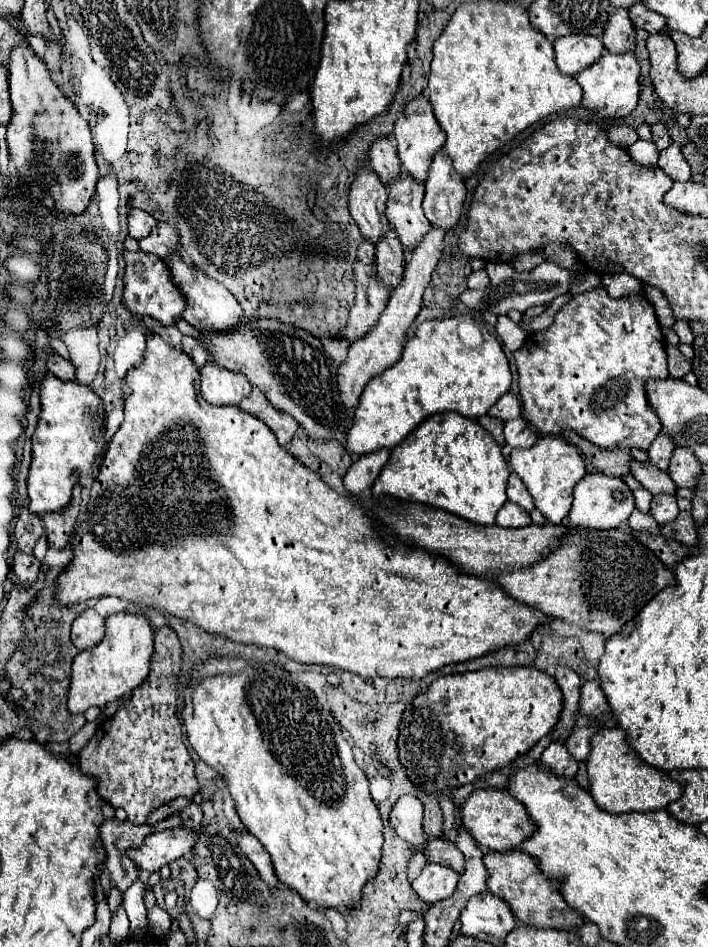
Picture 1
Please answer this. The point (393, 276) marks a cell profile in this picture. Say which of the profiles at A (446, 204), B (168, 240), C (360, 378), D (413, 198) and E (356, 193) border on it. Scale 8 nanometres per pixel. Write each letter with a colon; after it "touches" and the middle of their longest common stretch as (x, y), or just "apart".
A: apart
B: apart
C: touches (402, 271)
D: touches (398, 239)
E: touches (382, 236)

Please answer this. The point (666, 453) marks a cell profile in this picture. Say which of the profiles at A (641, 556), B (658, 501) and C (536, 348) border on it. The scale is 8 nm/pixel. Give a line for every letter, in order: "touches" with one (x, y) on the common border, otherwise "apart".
A: apart
B: apart
C: touches (653, 440)

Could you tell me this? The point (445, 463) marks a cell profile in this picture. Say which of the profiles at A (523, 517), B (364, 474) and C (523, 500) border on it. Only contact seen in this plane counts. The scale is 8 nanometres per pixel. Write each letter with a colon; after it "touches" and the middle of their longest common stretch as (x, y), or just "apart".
A: touches (497, 512)
B: touches (380, 471)
C: touches (506, 486)

